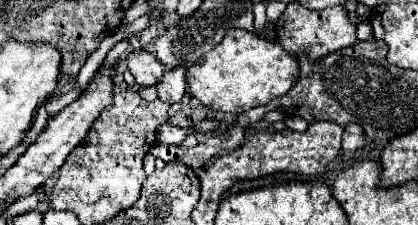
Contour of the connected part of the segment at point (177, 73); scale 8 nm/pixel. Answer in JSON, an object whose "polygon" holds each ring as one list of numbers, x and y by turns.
{"polygon":[[173,68,163,78,161,86,157,86,159,98,167,104,179,102,185,94,185,68]]}

